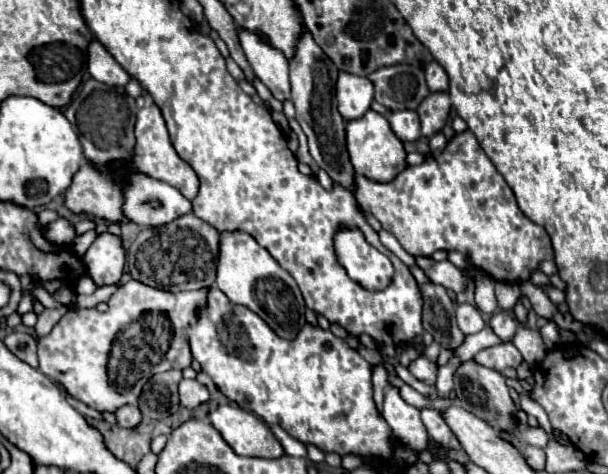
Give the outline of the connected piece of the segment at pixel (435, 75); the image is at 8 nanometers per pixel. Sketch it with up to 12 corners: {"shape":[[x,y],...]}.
{"shape":[[431,61],[425,67],[429,91],[447,91],[449,79],[445,69]]}

